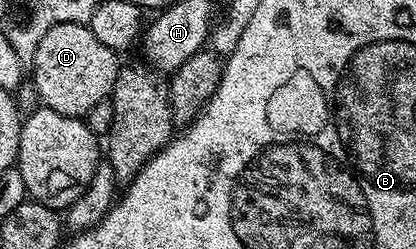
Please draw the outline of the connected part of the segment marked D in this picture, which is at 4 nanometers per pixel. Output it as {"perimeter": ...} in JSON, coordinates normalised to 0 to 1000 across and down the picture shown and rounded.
{"perimeter":[[[161,76],[123,108],[123,124],[94,157],[94,189],[75,249],[75,341],[94,406],[99,390],[96,418],[106,434],[142,462],[202,474],[228,414],[264,402],[286,289],[281,245],[284,217],[248,189],[212,96]]]}

